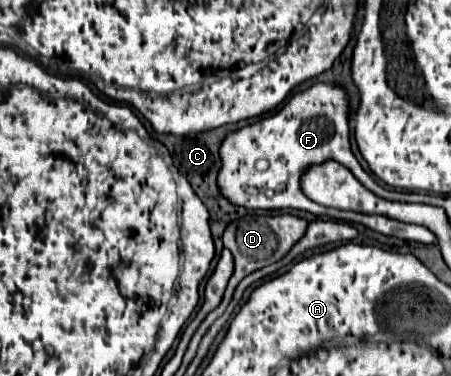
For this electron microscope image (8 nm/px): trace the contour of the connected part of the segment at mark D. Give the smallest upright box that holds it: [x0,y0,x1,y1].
[223,214,309,298]

